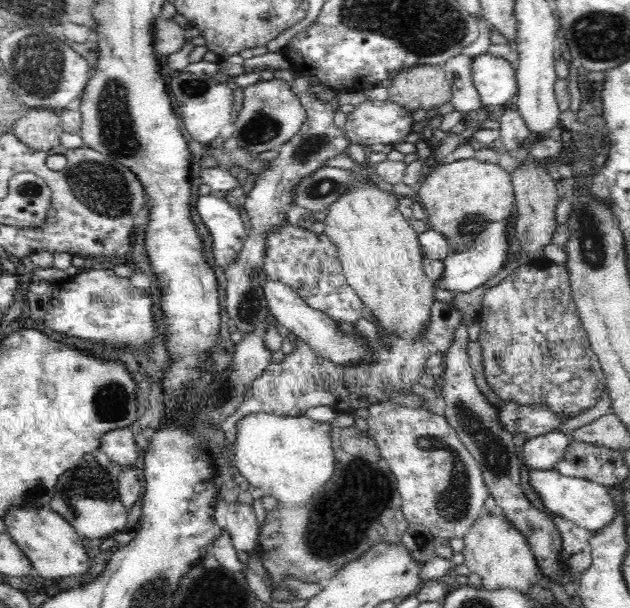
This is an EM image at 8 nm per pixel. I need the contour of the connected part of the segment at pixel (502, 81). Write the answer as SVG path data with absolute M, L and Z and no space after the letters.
M477 56L471 77L483 105L505 105L518 91L516 69L503 57Z

